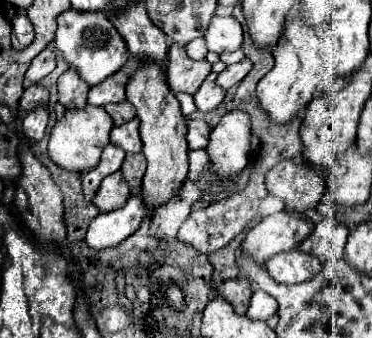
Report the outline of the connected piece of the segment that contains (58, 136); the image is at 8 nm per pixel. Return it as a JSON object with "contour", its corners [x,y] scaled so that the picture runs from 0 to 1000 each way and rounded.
{"contour":[[[247,317],[226,328],[177,328],[172,352],[156,358],[134,393],[134,423],[129,423],[129,464],[172,506],[204,506],[226,512],[253,500],[263,488],[274,441],[285,423],[296,423],[296,382],[306,376],[301,346],[274,322],[274,317]]]}

